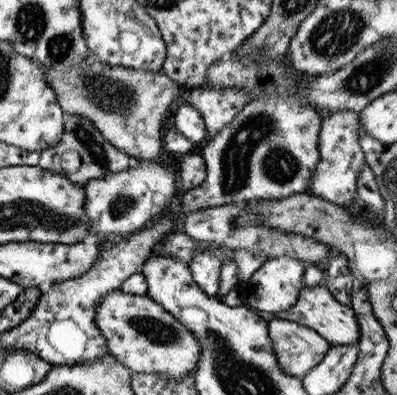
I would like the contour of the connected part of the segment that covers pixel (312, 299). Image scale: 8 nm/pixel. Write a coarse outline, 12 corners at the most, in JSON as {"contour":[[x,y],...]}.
{"contour":[[325,286],[303,287],[297,302],[273,313],[305,325],[331,345],[359,340],[350,305]]}

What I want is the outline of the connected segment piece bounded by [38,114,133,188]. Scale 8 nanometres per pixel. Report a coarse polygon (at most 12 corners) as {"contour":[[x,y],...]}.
{"contour":[[64,115],[38,165],[83,188],[132,158],[81,115]]}

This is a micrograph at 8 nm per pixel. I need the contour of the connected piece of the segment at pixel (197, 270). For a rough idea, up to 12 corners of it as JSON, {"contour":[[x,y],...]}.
{"contour":[[197,250],[187,264],[193,282],[217,297],[221,260]]}

